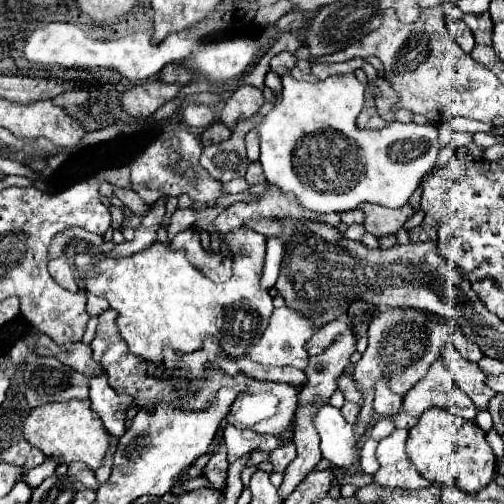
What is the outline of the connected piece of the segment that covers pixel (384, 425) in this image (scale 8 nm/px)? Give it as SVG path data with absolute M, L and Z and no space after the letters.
M389 418L378 421L371 430L371 437L377 441L387 437L395 429L394 424Z

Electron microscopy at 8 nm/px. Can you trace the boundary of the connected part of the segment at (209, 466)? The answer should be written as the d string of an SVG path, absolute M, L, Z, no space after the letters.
M220 441L218 449L212 453L210 461L208 461L208 463L206 463L206 467L202 469L202 475L208 479L210 489L214 489L214 491L222 491L222 489L224 489L226 469L228 469L228 461L226 461L226 447L224 447L224 441Z

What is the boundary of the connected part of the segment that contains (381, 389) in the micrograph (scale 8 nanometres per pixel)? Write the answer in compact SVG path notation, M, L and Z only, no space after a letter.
M378 379L374 385L374 411L378 415L396 415L402 407L402 397L392 393L386 379Z

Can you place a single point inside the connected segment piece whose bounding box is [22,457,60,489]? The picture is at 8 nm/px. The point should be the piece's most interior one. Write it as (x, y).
(33, 477)

